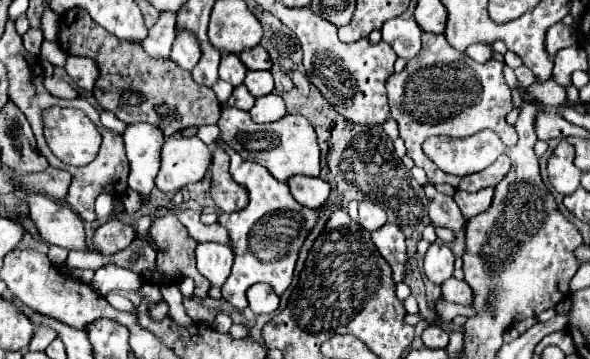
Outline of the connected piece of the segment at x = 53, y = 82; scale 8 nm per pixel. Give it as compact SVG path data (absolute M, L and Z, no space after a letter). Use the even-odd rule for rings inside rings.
M47 77L45 81L43 81L43 85L45 85L45 89L51 93L51 95L55 95L55 97L67 97L67 99L73 99L73 97L77 97L77 91L67 83L67 81L63 81L63 79L59 79L59 77Z

